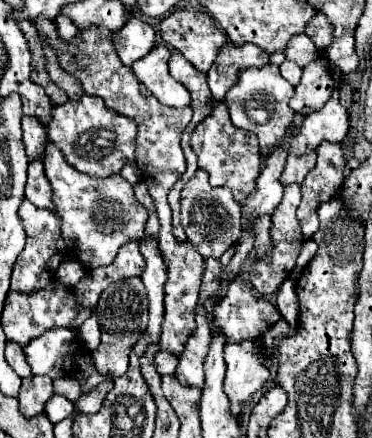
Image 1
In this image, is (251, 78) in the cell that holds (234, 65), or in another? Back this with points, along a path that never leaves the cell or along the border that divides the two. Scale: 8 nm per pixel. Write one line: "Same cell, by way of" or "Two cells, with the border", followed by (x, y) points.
Two cells, with the border (223, 102), (226, 93), (236, 84), (240, 73), (244, 69), (250, 67), (261, 69), (269, 65), (269, 63)

